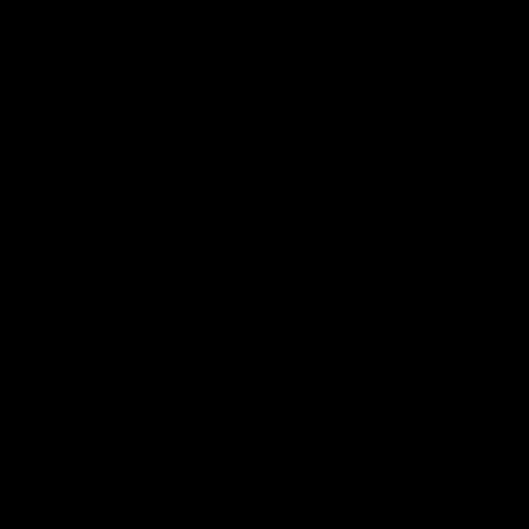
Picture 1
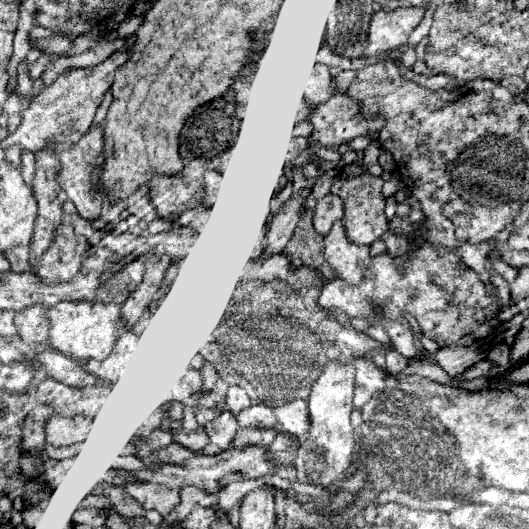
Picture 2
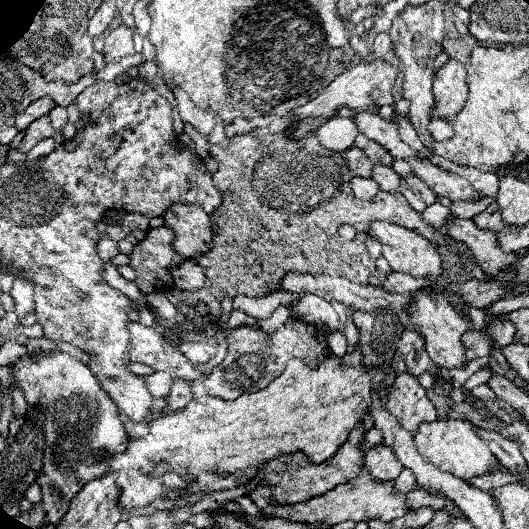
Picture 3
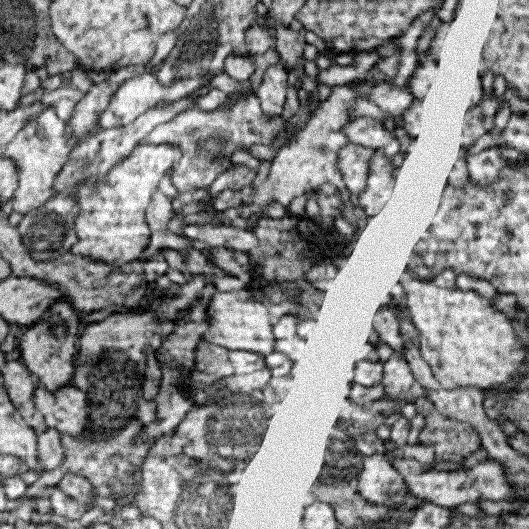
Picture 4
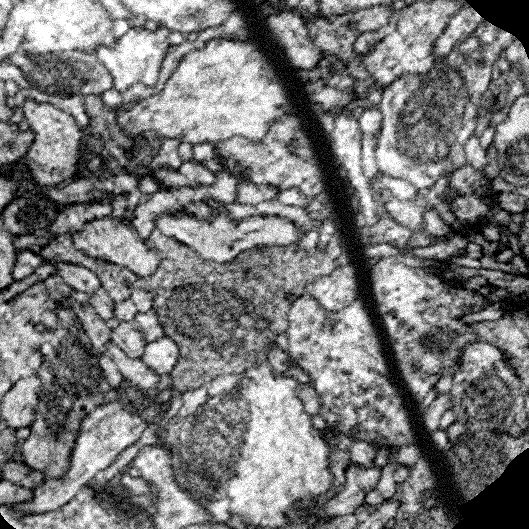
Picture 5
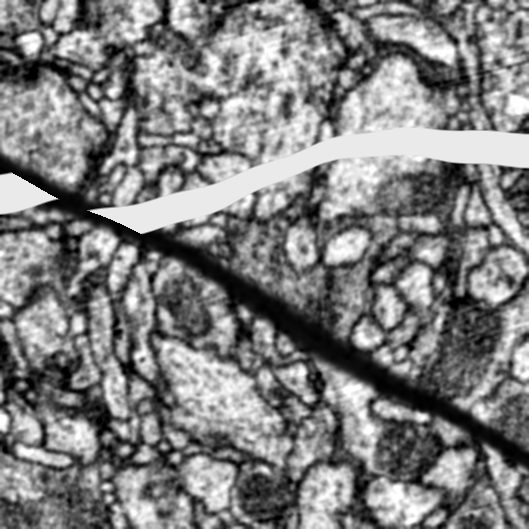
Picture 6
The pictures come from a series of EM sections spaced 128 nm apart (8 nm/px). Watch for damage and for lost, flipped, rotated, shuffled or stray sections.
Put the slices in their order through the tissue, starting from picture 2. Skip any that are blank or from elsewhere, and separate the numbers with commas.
2, 3, 5, 6, 4

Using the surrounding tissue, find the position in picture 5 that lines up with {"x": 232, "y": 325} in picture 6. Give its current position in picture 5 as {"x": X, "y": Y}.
{"x": 236, "y": 162}

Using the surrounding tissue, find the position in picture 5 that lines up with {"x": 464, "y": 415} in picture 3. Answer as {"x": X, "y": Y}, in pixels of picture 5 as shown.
{"x": 65, "y": 62}

